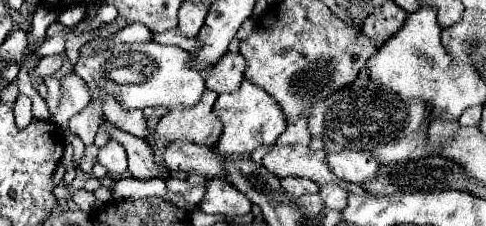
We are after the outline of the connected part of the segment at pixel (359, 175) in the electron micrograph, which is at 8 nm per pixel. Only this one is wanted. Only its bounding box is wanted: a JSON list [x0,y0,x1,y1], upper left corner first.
[326,150,380,182]

